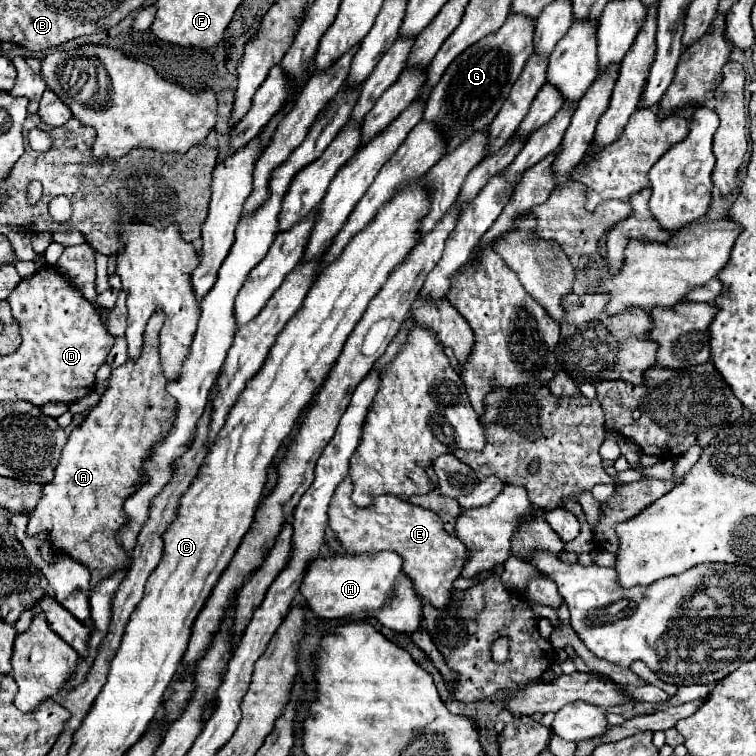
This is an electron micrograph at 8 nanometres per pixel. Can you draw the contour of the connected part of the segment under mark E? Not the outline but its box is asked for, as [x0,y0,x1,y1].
[329,477,467,605]

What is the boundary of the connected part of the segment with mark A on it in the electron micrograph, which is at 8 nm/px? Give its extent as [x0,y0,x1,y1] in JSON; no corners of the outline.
[27,309,173,585]

